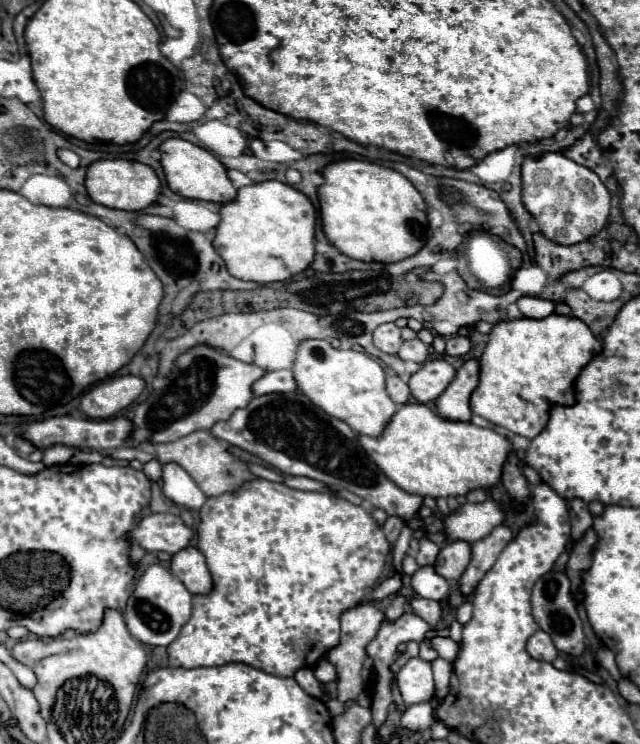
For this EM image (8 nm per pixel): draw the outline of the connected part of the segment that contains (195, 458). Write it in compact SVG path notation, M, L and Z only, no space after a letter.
M192 432L184 438L178 438L174 442L166 442L166 444L154 444L154 452L156 452L156 460L160 464L168 464L168 462L176 462L178 466L182 466L192 480L198 484L198 488L206 494L206 496L220 496L220 492L232 492L232 488L236 488L236 484L242 484L244 480L256 478L248 466L234 458L224 442L216 440L210 432Z

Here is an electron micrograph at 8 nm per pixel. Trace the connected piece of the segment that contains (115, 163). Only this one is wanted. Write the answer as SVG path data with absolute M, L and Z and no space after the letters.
M96 160L86 168L86 192L88 196L102 206L108 208L118 208L118 210L142 210L150 204L156 202L158 194L160 194L160 180L156 176L156 172L142 164L142 162L134 162L134 160Z

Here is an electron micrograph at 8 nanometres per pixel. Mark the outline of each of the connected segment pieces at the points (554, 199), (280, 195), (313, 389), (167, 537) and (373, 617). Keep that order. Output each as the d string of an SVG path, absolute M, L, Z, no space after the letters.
M546 152L540 156L524 156L522 204L548 240L568 246L596 236L606 226L610 214L610 192L590 168L576 164L562 152Z
M266 180L238 188L234 200L222 204L220 222L212 246L222 256L228 272L240 280L270 284L292 278L308 268L314 252L316 210L312 202L292 186Z
M308 338L300 342L292 370L298 388L312 404L328 412L328 416L346 422L356 434L378 436L398 408L386 394L384 368L364 352L338 350L328 340Z
M148 514L140 518L128 534L128 540L146 552L176 554L192 540L192 530L174 514Z
M364 600L362 604L350 608L342 614L342 640L336 648L332 648L332 652L328 652L328 656L324 656L330 664L336 666L336 672L338 672L336 697L325 703L333 717L336 716L336 712L345 710L345 703L348 700L358 698L358 694L362 692L362 674L360 674L360 670L362 670L364 658L366 658L366 646L378 634L384 618L386 618L384 612L372 600Z

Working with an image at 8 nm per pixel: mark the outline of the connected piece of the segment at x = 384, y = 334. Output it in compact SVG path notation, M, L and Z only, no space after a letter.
M380 324L374 330L374 344L386 354L398 354L402 338L400 338L400 328L396 324Z

